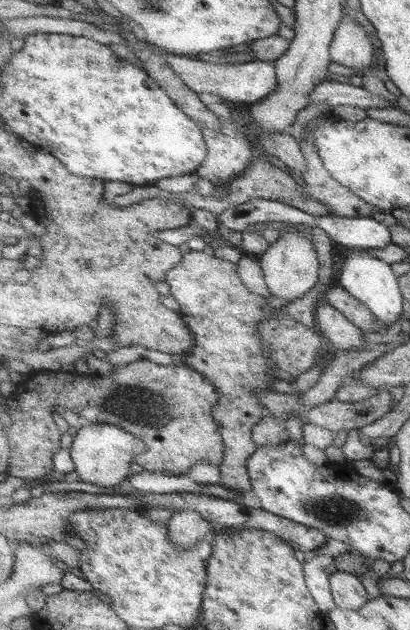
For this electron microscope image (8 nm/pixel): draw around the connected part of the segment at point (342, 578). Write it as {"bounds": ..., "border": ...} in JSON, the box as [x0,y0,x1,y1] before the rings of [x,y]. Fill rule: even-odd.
{"bounds":[332,571,369,611],"border":[[[345,571],[332,574],[332,590],[336,604],[341,609],[359,611],[369,602],[369,591],[357,575]]]}

